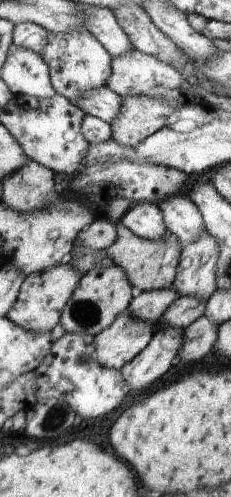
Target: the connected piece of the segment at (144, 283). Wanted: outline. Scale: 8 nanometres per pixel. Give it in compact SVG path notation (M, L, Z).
M119 220L116 224L119 237L106 251L116 264L120 264L128 272L136 291L164 289L174 285L184 248L180 238L168 232L159 240L146 239L137 236L122 221Z

